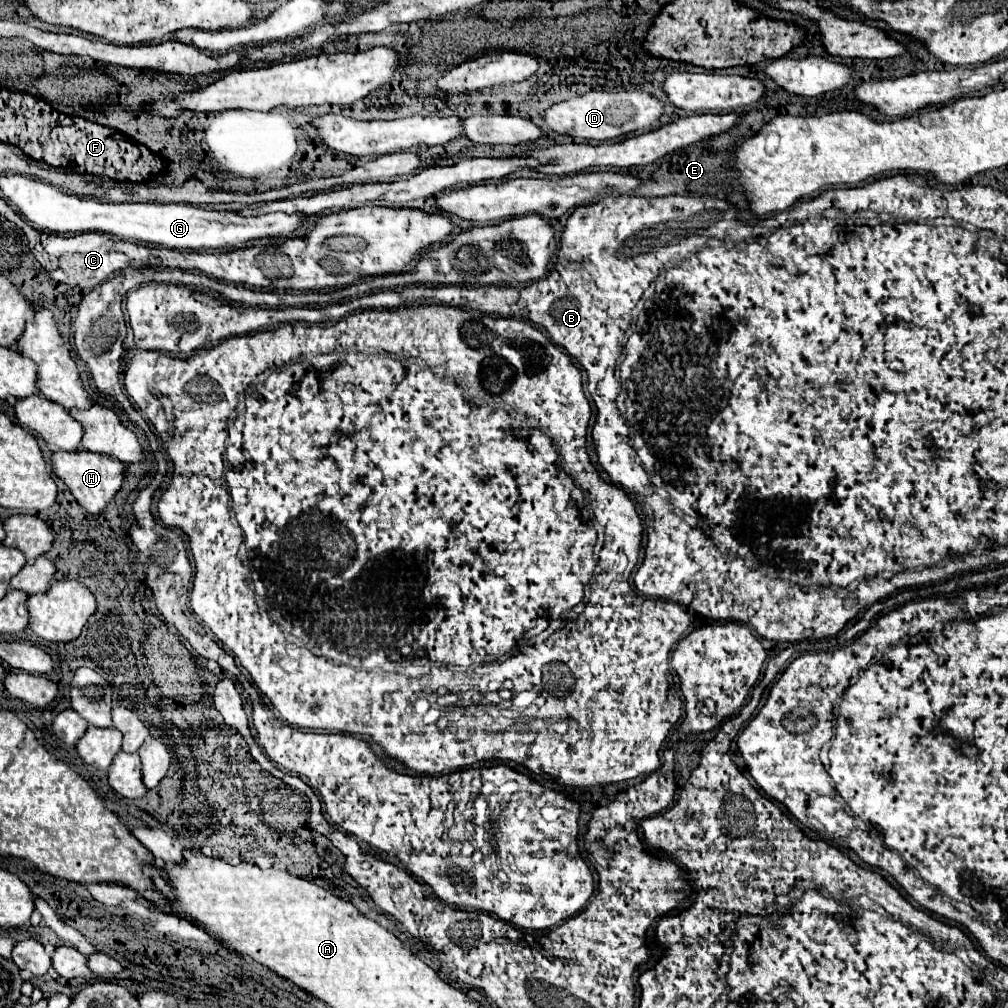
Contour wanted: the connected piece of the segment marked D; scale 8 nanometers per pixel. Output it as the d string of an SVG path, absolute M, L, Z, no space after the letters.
M590 91L586 95L572 97L568 101L550 107L544 113L544 119L548 127L554 129L556 133L564 133L580 139L606 141L606 139L618 139L624 135L640 133L652 127L662 113L664 113L664 103L646 91L622 91L622 93Z

